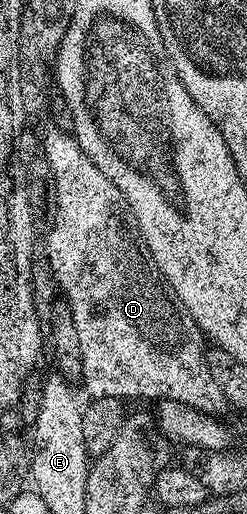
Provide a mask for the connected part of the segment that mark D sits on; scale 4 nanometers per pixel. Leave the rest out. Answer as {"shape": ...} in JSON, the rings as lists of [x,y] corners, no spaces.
{"shape":[[[55,127],[49,128],[47,133],[42,137],[42,157],[43,160],[50,163],[50,171],[54,175],[54,187],[56,188],[56,212],[54,220],[51,222],[52,230],[48,233],[48,265],[52,268],[52,277],[56,280],[56,285],[61,289],[62,299],[70,307],[70,315],[74,315],[74,327],[78,330],[78,340],[82,346],[82,385],[88,388],[87,396],[93,397],[119,397],[129,399],[128,397],[149,397],[152,403],[162,401],[177,401],[186,403],[186,407],[194,407],[200,413],[210,413],[213,415],[223,414],[223,409],[229,408],[229,403],[222,395],[222,390],[218,384],[214,383],[214,378],[210,373],[210,367],[207,365],[208,354],[206,352],[206,338],[204,333],[194,323],[194,319],[184,309],[176,294],[168,287],[168,282],[158,275],[158,270],[152,264],[143,244],[142,238],[136,228],[136,222],[124,202],[122,191],[114,187],[98,167],[82,151],[82,147],[72,136],[71,132]]]}

